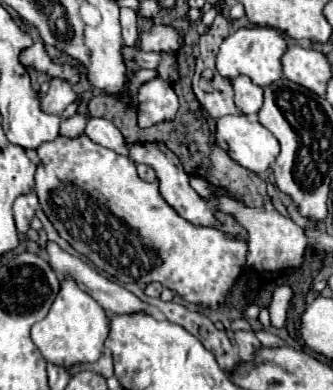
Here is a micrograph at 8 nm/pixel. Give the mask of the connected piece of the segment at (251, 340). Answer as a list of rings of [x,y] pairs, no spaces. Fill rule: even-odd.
[[[234,331],[234,343],[238,347],[242,361],[250,361],[254,355],[254,349],[260,347],[260,341],[254,337],[252,331]]]

